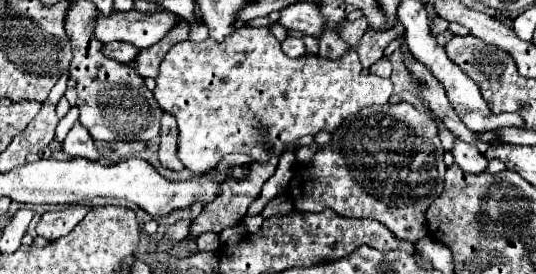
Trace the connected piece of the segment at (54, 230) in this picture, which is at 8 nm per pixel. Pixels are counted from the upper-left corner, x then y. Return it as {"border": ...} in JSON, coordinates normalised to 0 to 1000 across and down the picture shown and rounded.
{"border":[[[132,748],[118,770],[88,770],[80,777],[69,821],[69,850],[91,880],[103,880],[125,858],[162,785],[162,770],[166,755],[151,755],[151,748]]]}

